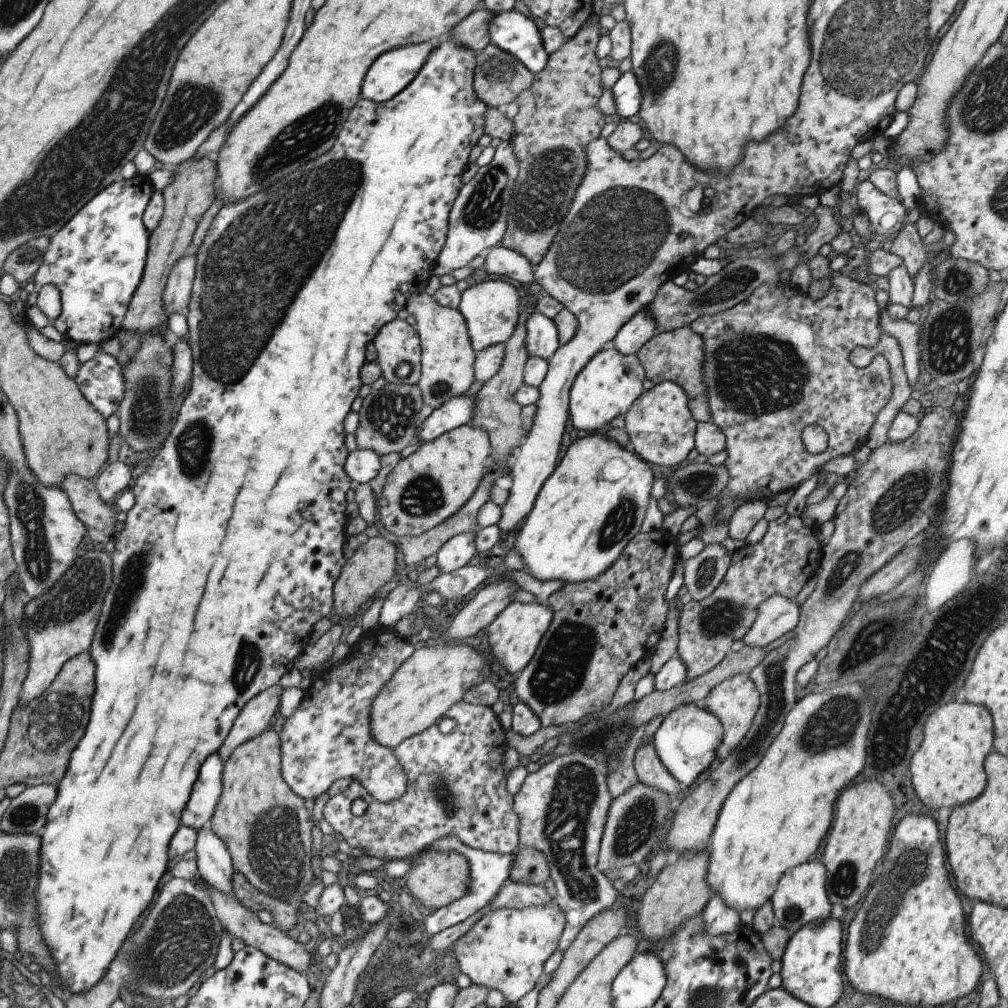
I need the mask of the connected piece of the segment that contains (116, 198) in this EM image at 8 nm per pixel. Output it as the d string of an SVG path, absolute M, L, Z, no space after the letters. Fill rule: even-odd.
M138 174L130 179L120 178L107 185L91 200L85 203L79 212L49 238L49 244L39 268L31 281L34 283L31 293L23 302L21 313L24 323L39 331L45 325L51 325L65 340L76 344L91 342L103 343L121 329L120 320L127 310L129 301L141 280L148 249L148 230L141 217L154 188L150 179ZM43 285L53 285L60 292L60 313L53 322L49 322L36 307L36 294Z

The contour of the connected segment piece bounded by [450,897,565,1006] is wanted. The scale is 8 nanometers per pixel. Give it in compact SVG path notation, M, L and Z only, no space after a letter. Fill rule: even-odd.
M553 900L522 909L501 907L487 911L454 942L450 957L471 984L498 990L507 1006L534 988L543 975L543 962L556 949L565 915Z

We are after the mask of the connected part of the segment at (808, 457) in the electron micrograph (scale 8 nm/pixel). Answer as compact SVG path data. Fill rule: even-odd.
M841 272L837 273L830 283L828 291L821 299L813 299L808 294L801 294L790 284L775 284L758 286L745 300L738 302L729 310L696 318L688 327L696 332L702 338L704 361L702 364L702 375L706 386L706 401L710 408L711 422L719 428L724 436L724 450L727 458L723 465L727 469L729 480L725 488L717 496L721 500L717 504L718 514L723 520L727 521L730 514L747 499L771 500L775 495L784 490L789 490L799 486L804 480L807 480L811 474L818 472L817 468L824 462L841 456L842 454L852 454L856 448L865 444L867 432L875 416L881 412L881 409L891 396L891 380L889 379L889 365L880 353L877 353L864 368L856 368L849 363L847 356L855 346L865 346L871 349L879 340L881 330L879 328L879 309L875 305L875 292L869 285L858 283L857 281L846 277ZM807 424L819 424L827 434L827 450L823 453L812 454L805 450L801 443L801 430Z

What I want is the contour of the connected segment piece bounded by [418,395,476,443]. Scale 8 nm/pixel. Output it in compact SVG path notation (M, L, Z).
M457 395L439 408L433 409L425 421L418 426L418 442L433 440L445 431L469 424L475 403L475 395Z

